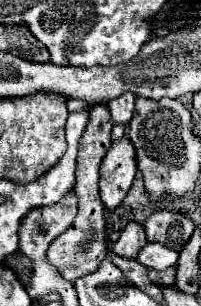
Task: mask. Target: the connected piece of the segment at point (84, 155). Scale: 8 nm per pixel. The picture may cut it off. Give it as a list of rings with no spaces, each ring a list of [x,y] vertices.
[[[95,105],[91,109],[91,121],[83,133],[83,139],[79,141],[79,157],[77,157],[77,183],[75,183],[75,195],[79,201],[79,213],[73,221],[73,225],[61,233],[47,249],[47,259],[63,273],[67,275],[67,281],[75,281],[77,277],[83,277],[87,273],[93,273],[99,263],[105,259],[107,249],[107,235],[105,235],[105,207],[101,205],[99,197],[99,165],[111,147],[111,129],[113,119],[105,105]]]

